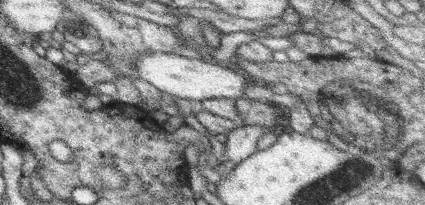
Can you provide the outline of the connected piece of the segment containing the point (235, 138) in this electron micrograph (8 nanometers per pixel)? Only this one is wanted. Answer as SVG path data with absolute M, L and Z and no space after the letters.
M241 123L235 129L226 133L226 142L223 143L225 148L224 161L232 161L234 164L249 157L255 151L255 145L257 145L257 139L263 135L263 133L269 133L272 131L271 127L259 127L254 125L245 125Z

